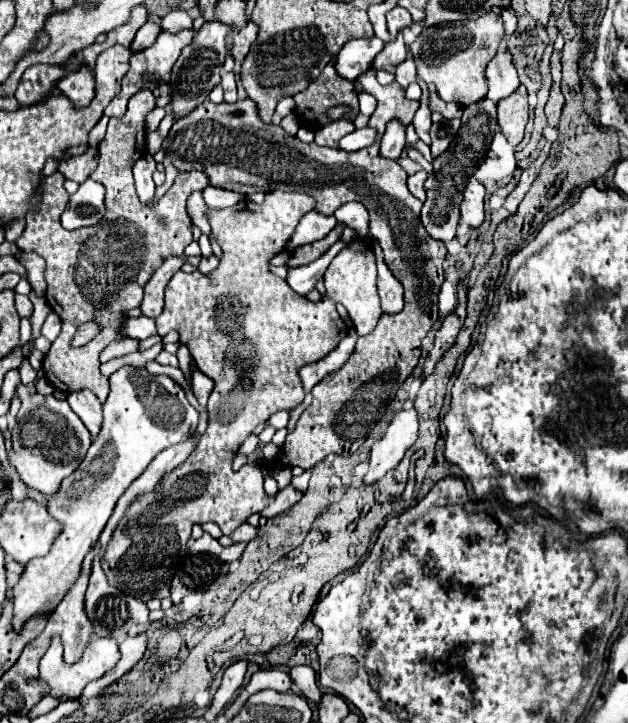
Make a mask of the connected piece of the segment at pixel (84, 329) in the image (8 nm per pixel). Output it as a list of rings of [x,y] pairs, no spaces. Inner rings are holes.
[[[84,323],[84,325],[78,327],[78,331],[76,331],[74,339],[72,339],[72,345],[74,345],[74,347],[82,347],[82,345],[86,345],[92,337],[96,337],[96,333],[100,333],[100,331],[102,331],[102,329],[100,329],[98,323]]]

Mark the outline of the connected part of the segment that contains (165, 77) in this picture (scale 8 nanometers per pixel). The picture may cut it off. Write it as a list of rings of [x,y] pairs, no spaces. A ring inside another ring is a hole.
[[[162,31],[158,35],[158,39],[154,41],[154,45],[142,49],[142,51],[136,51],[132,55],[132,61],[130,61],[130,69],[128,73],[124,75],[122,79],[122,91],[110,101],[110,105],[104,109],[104,115],[106,117],[122,117],[126,113],[126,103],[128,99],[138,93],[140,89],[156,89],[160,87],[162,83],[170,83],[170,73],[172,73],[172,67],[174,63],[178,61],[180,57],[180,51],[192,41],[194,37],[194,31],[180,31],[180,33],[170,33],[170,31]]]

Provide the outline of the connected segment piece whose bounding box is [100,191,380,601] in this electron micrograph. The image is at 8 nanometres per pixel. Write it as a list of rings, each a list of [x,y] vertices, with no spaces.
[[[270,191],[270,193],[266,193],[266,201],[264,201],[262,205],[256,205],[256,203],[252,203],[250,199],[242,199],[242,201],[238,203],[238,207],[244,207],[244,209],[230,209],[230,207],[218,209],[218,211],[216,211],[216,209],[210,209],[210,225],[212,225],[212,233],[216,235],[216,241],[218,241],[218,245],[220,245],[220,249],[222,249],[220,265],[218,265],[216,271],[212,271],[210,275],[202,275],[202,273],[190,273],[190,275],[186,275],[184,271],[178,271],[178,273],[170,279],[170,283],[168,283],[164,311],[156,317],[158,335],[164,337],[168,331],[176,329],[176,331],[180,333],[180,343],[186,345],[186,347],[190,349],[190,355],[192,355],[192,359],[196,361],[198,369],[200,369],[204,375],[208,375],[210,379],[214,379],[216,385],[214,385],[214,391],[212,391],[210,401],[208,401],[210,423],[208,423],[208,429],[206,429],[206,433],[202,435],[202,439],[200,439],[196,451],[192,451],[192,455],[190,455],[180,467],[176,467],[174,471],[166,473],[166,475],[160,479],[160,483],[158,483],[158,485],[154,487],[154,491],[152,491],[152,497],[150,497],[150,493],[142,493],[142,495],[138,495],[138,497],[132,501],[132,505],[126,509],[122,521],[118,521],[118,525],[116,525],[116,529],[114,529],[114,533],[112,533],[112,539],[110,539],[106,551],[104,551],[102,559],[100,559],[100,565],[102,565],[102,569],[104,569],[106,577],[108,577],[108,583],[114,585],[114,587],[118,587],[120,591],[124,591],[124,593],[128,593],[128,595],[140,599],[140,601],[150,601],[150,599],[154,599],[154,597],[164,599],[164,597],[170,595],[170,581],[172,581],[172,575],[174,575],[174,571],[176,571],[176,563],[180,561],[180,557],[184,555],[184,551],[187,551],[187,542],[191,537],[191,529],[194,523],[214,521],[214,523],[220,525],[220,529],[222,529],[224,535],[230,535],[230,533],[234,533],[234,531],[236,531],[236,529],[238,529],[252,513],[260,513],[260,511],[270,503],[268,495],[264,493],[264,487],[262,487],[264,477],[262,477],[262,471],[260,471],[258,467],[246,465],[246,467],[242,467],[238,473],[232,471],[232,459],[234,459],[238,447],[240,447],[242,441],[244,441],[244,439],[246,439],[260,423],[264,423],[272,413],[276,413],[276,411],[292,411],[292,409],[296,409],[296,407],[304,401],[304,387],[302,387],[302,381],[300,381],[300,375],[298,375],[300,367],[324,359],[328,353],[332,353],[332,351],[338,347],[338,343],[342,341],[342,335],[346,335],[346,323],[342,321],[342,317],[340,317],[338,311],[336,311],[338,299],[378,299],[378,301],[380,301],[378,291],[376,291],[376,263],[374,263],[374,251],[372,251],[370,243],[368,243],[366,239],[360,239],[360,237],[354,239],[354,241],[350,241],[350,243],[340,251],[340,255],[336,255],[336,257],[332,259],[330,267],[326,269],[326,273],[324,273],[324,287],[326,287],[326,293],[322,295],[324,301],[312,303],[312,301],[308,301],[306,297],[296,295],[296,293],[288,287],[288,283],[286,283],[284,279],[274,277],[274,275],[268,271],[268,267],[270,267],[270,265],[268,265],[270,257],[274,257],[276,253],[280,253],[280,251],[286,247],[288,239],[292,237],[292,231],[296,229],[298,221],[302,219],[302,215],[306,215],[306,213],[314,207],[312,197],[308,197],[306,193]]]

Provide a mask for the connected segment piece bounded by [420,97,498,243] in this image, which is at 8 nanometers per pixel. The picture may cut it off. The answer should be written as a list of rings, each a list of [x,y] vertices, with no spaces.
[[[484,97],[480,103],[472,103],[468,107],[464,107],[464,115],[462,115],[462,127],[458,129],[454,141],[450,143],[448,151],[444,151],[440,157],[434,159],[434,171],[432,175],[428,175],[426,179],[426,201],[420,213],[420,221],[424,225],[424,229],[428,231],[428,235],[448,243],[454,235],[456,235],[456,227],[458,227],[458,219],[460,219],[460,203],[462,203],[462,193],[464,187],[468,183],[468,179],[474,175],[474,171],[478,169],[478,165],[484,161],[494,131],[496,131],[496,103],[492,103],[488,97]]]

